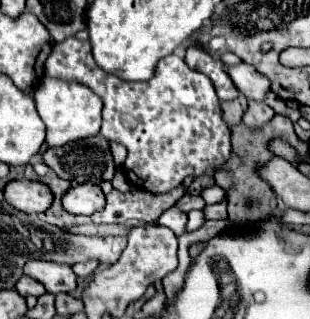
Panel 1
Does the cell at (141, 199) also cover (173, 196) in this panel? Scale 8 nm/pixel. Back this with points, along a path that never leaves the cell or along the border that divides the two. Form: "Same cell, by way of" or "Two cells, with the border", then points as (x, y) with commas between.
Same cell, by way of (157, 201)

